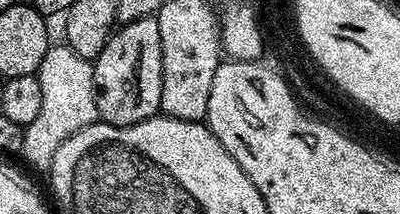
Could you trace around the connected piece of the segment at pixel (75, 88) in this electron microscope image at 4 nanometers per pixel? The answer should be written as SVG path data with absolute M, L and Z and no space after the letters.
M69 45L50 46L47 56L43 56L43 64L39 64L36 73L39 85L43 87L43 105L39 116L31 120L31 124L24 127L25 135L21 145L20 157L26 158L35 169L41 172L48 171L55 160L55 152L59 152L59 144L80 130L88 130L97 117L97 90L93 86L93 63L88 58L79 56Z

